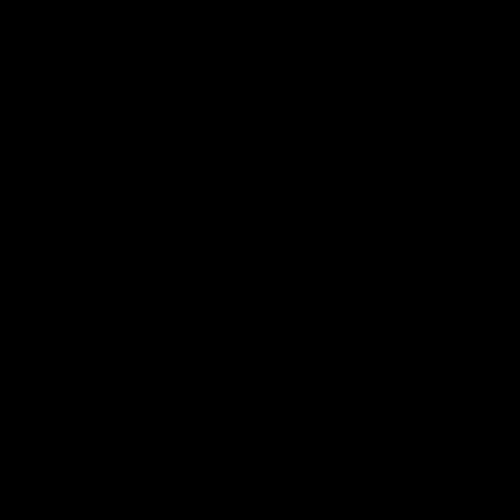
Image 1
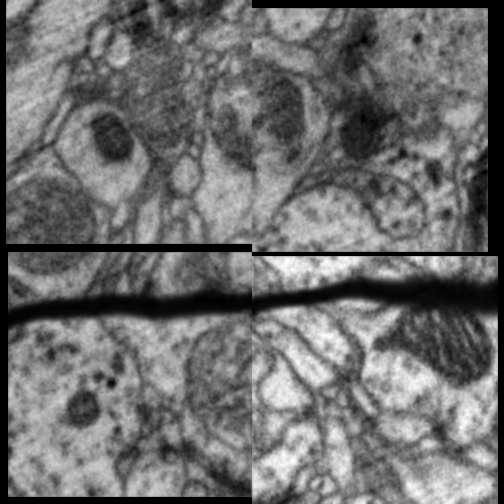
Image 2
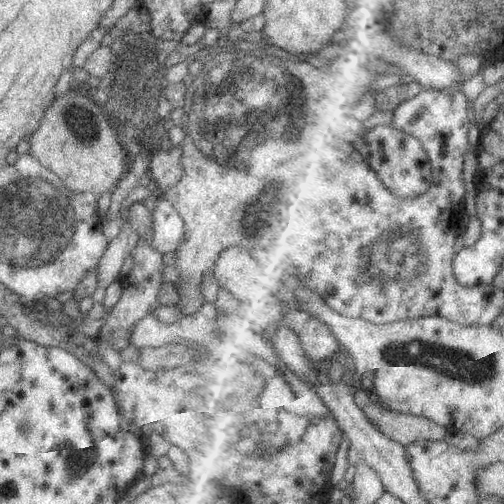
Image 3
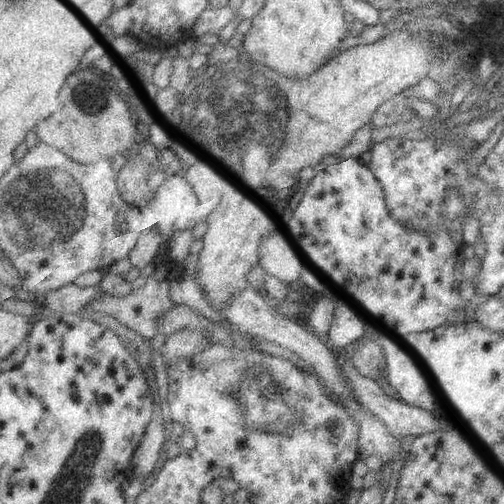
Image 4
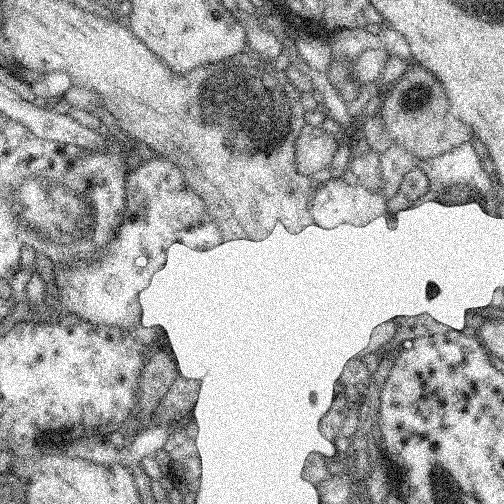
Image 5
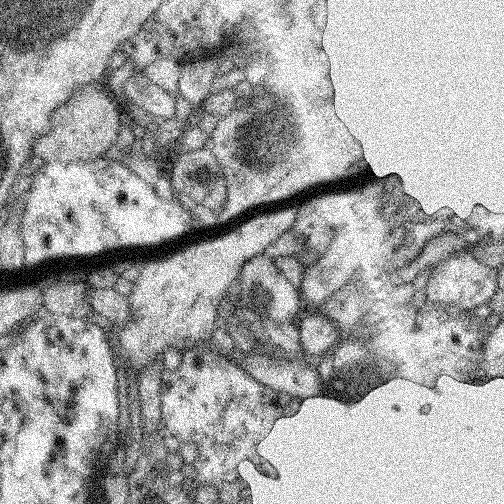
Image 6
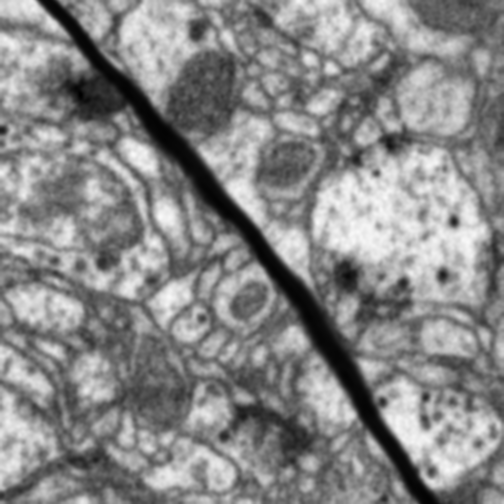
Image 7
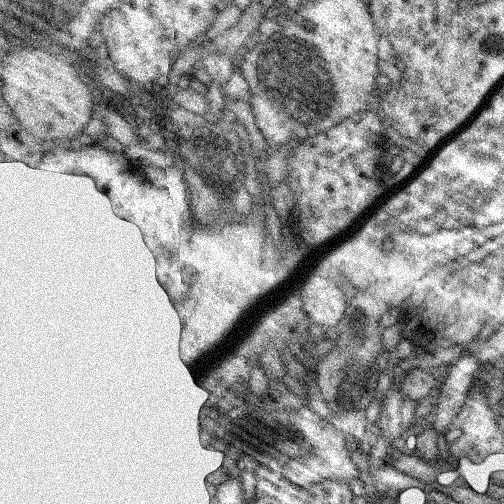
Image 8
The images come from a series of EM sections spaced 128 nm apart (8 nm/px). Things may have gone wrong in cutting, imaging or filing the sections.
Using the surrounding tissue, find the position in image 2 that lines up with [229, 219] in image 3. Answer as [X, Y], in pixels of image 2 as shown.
[250, 225]

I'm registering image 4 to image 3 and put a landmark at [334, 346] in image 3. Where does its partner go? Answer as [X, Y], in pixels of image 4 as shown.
[367, 335]

